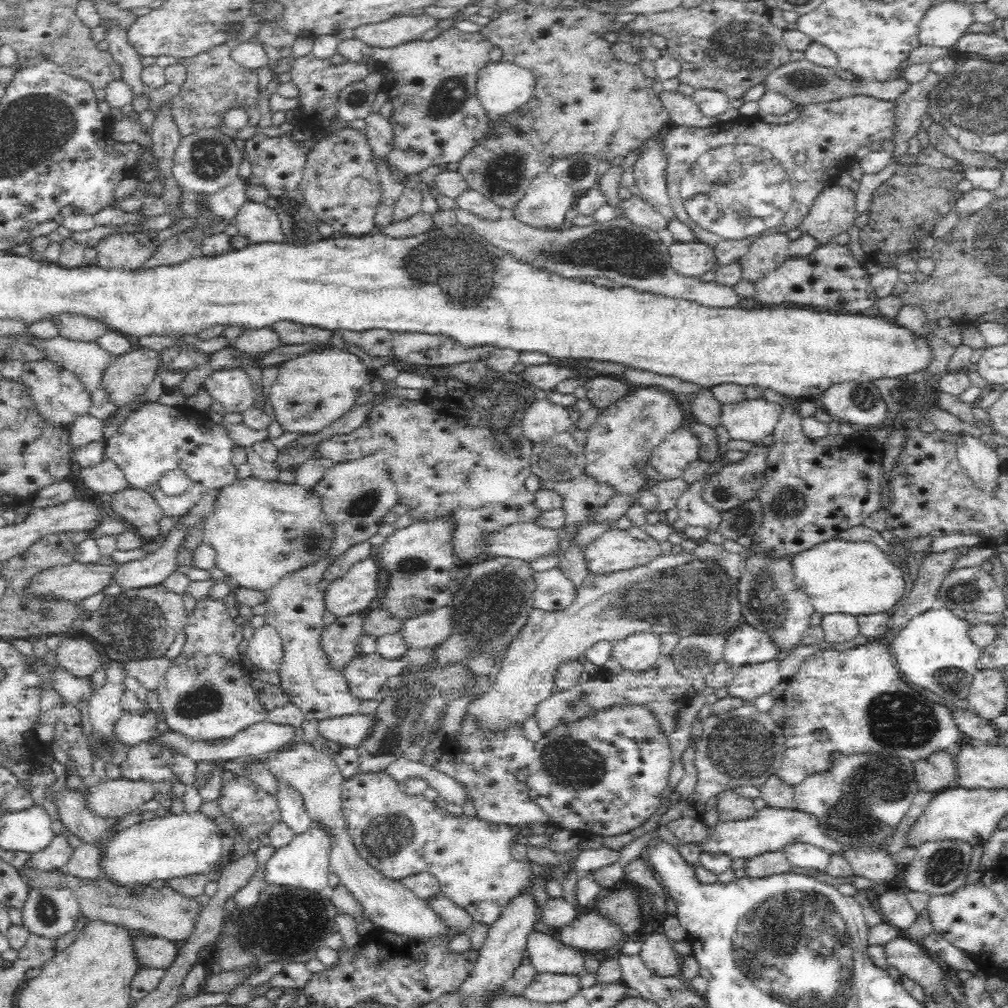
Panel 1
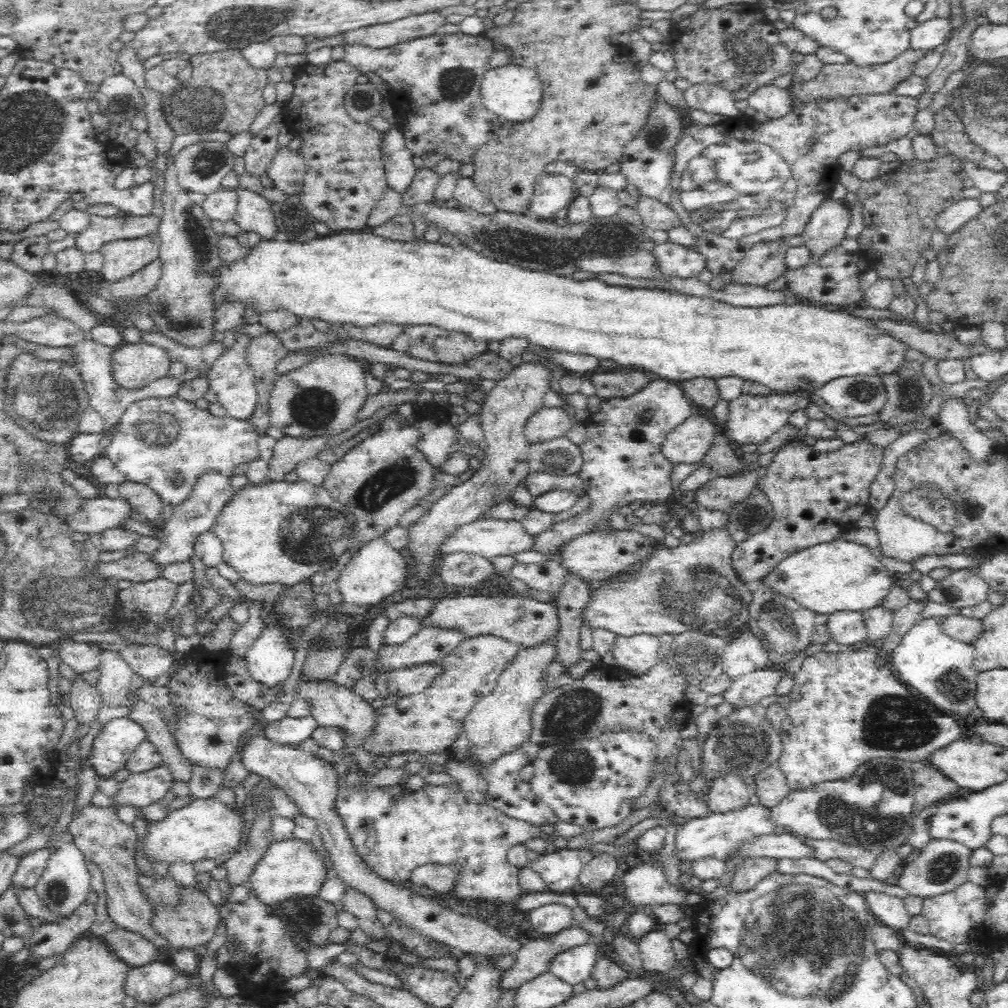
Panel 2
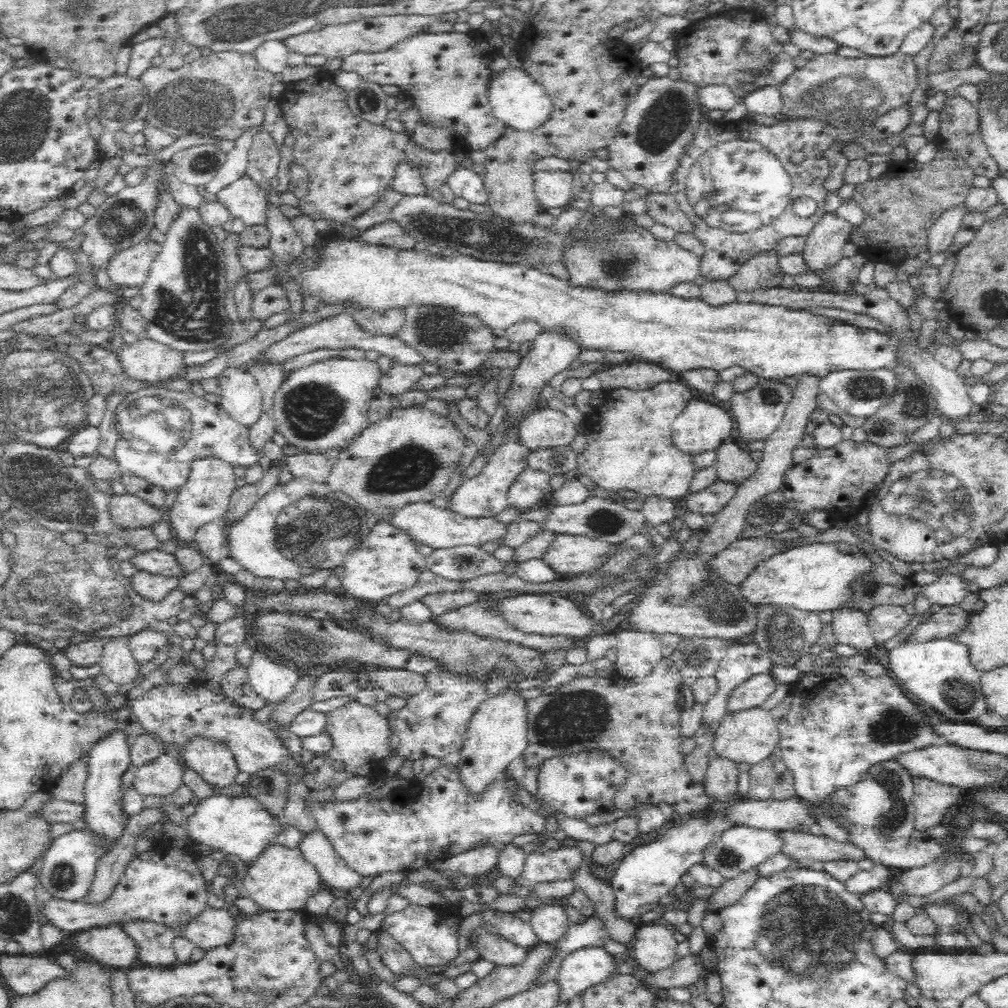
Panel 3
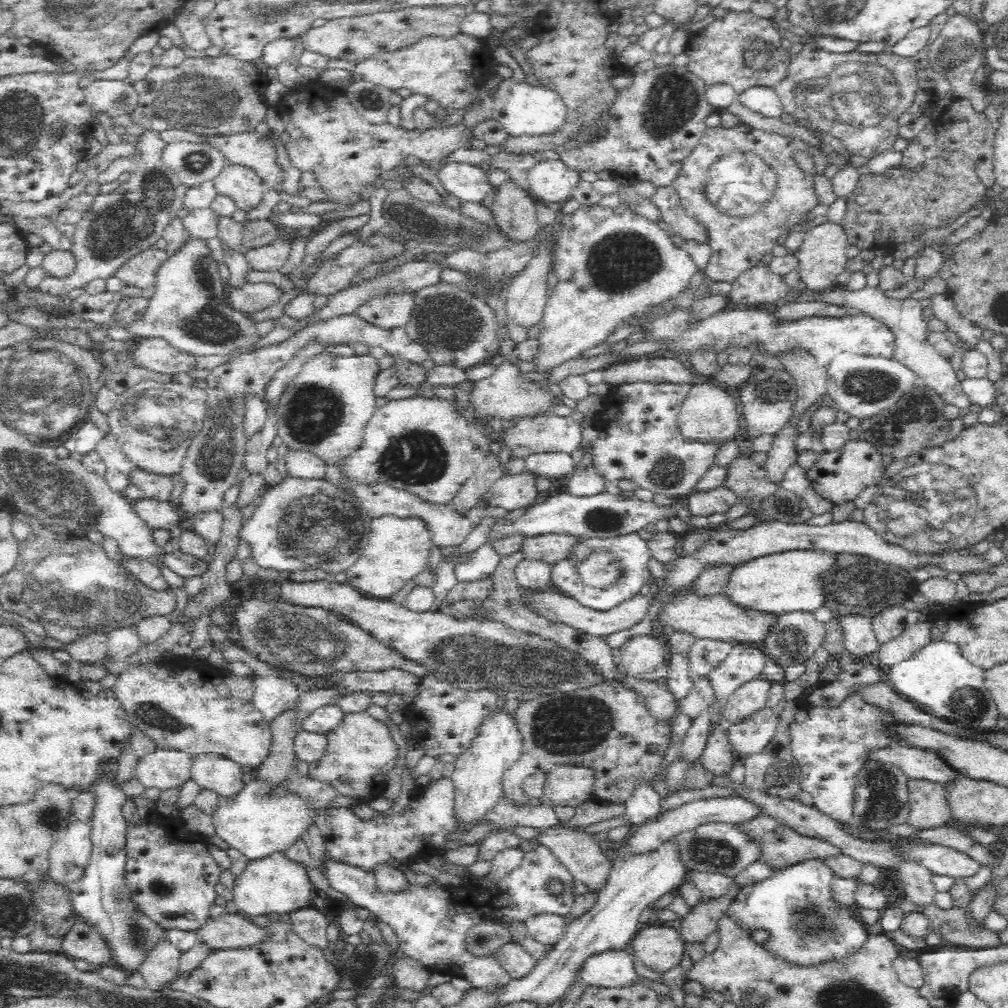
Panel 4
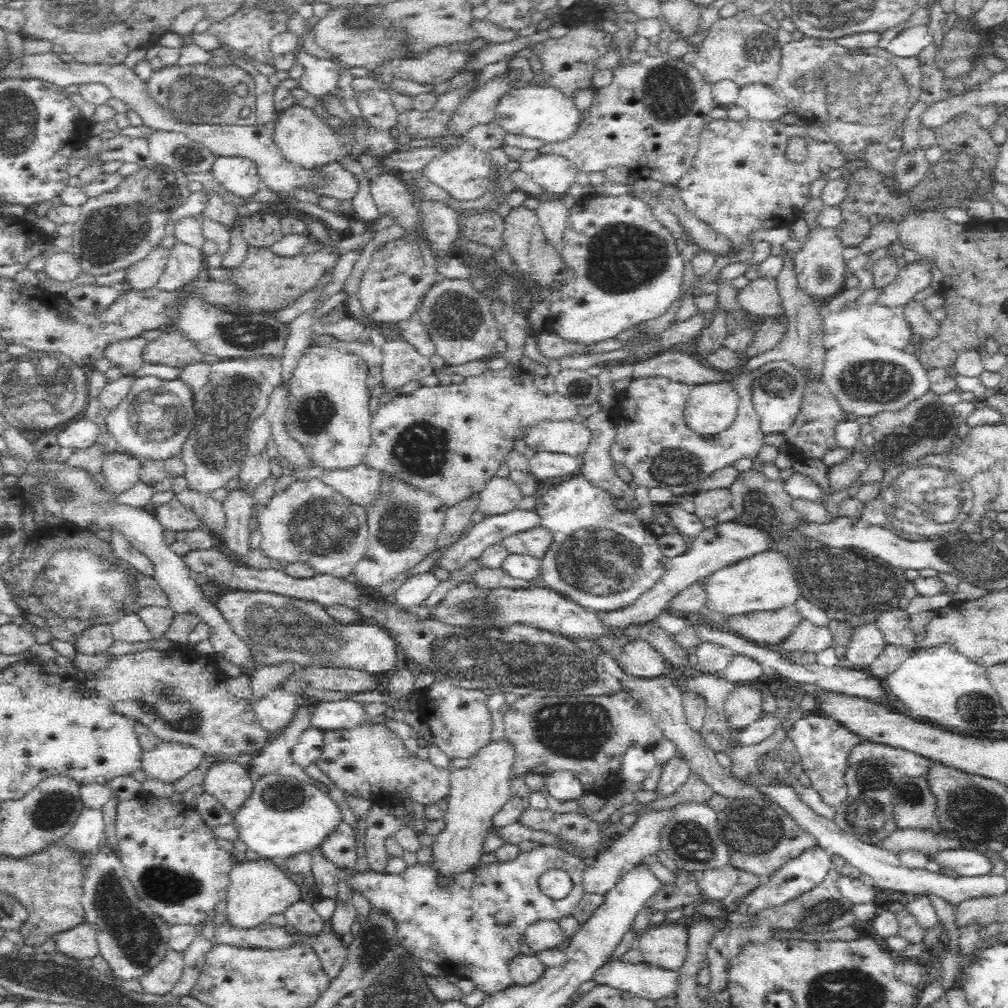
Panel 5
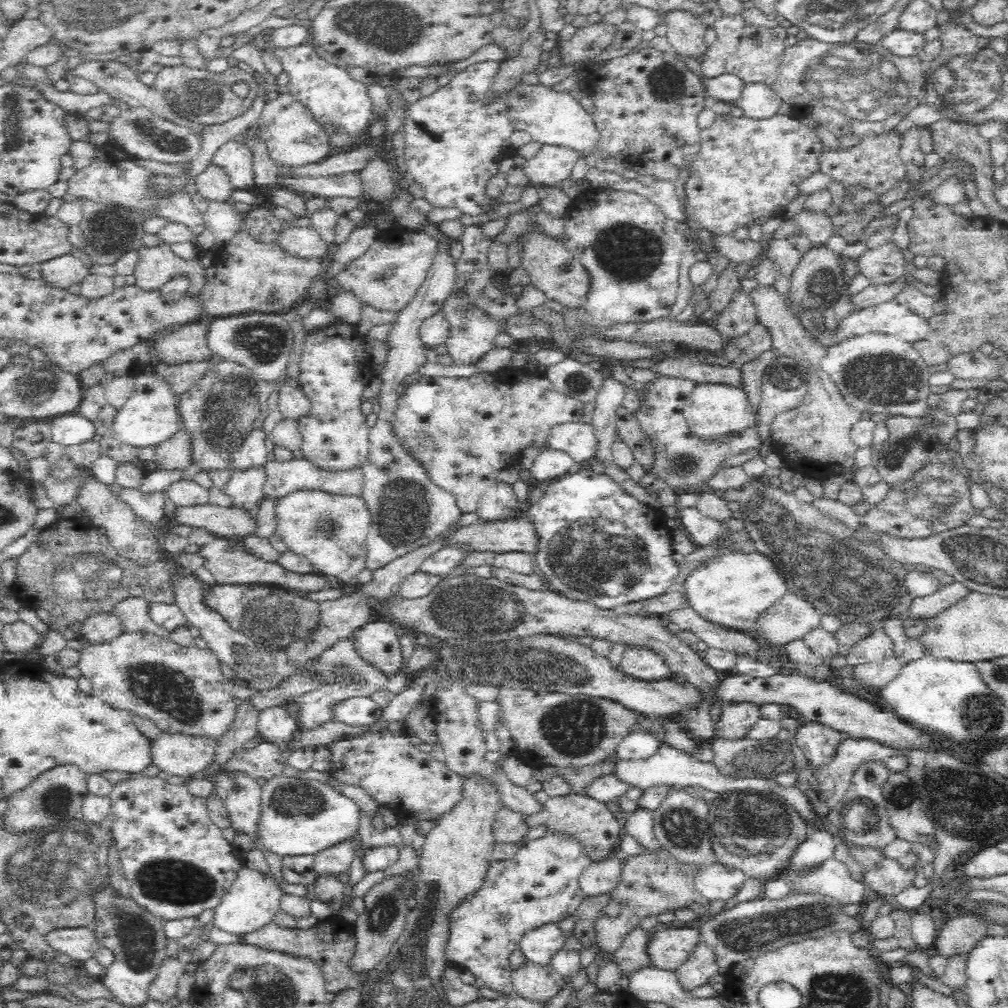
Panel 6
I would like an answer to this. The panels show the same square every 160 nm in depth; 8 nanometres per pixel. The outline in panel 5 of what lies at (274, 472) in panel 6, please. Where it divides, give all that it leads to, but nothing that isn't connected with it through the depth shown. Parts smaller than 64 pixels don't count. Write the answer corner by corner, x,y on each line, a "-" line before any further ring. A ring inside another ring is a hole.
365,463
357,464
349,469
327,471
322,467
312,465
301,471
295,471
296,480
302,481
317,478
340,493
345,499
368,506
380,482
380,472

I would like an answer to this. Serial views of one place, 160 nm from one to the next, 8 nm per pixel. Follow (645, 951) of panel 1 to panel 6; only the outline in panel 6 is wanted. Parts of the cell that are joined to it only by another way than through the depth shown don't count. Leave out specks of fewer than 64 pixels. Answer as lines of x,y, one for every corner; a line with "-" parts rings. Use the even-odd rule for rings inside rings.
670,928
653,933
647,951
654,967
674,972
687,961
700,941
700,930
696,928

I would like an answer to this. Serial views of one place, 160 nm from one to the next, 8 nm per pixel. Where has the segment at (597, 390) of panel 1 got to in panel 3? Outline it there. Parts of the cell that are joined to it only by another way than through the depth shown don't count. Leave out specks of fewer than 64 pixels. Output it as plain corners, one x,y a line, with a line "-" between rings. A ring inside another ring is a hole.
629,361
612,366
609,370
598,370
602,381
602,390
611,391
619,387
629,387
632,390
644,390
657,386
662,382
678,380
678,376
670,369
647,361
636,364

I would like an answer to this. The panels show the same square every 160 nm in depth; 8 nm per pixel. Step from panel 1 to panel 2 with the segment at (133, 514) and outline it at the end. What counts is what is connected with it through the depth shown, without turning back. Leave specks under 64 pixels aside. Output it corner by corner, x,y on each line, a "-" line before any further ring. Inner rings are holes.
125,480
119,485
119,496
129,500
133,509
140,512
147,521
159,522
165,504
161,496
149,486

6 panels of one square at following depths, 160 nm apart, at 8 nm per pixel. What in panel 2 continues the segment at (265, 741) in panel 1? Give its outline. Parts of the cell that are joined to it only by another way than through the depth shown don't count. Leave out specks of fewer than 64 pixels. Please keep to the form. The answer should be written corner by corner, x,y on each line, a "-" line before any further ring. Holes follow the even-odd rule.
311,713
302,717
287,714
279,721
272,721
263,732
280,744
296,746
299,742
310,740
311,734
318,727
319,724

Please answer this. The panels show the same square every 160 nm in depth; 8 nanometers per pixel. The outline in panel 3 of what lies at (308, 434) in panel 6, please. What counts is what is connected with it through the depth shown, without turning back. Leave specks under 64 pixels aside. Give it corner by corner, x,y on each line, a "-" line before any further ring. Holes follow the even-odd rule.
332,358
308,367
292,371
281,388
275,394
273,413
275,425
288,446
294,446
304,453
325,455
328,450
346,450
358,436
370,425
368,410
372,392
378,387
382,370
378,362
370,360
348,360
348,358

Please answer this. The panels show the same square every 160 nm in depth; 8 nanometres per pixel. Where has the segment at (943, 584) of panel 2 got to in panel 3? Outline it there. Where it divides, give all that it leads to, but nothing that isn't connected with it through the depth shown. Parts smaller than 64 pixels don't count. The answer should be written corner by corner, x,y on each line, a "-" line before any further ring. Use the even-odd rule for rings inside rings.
944,574
923,587
922,594
933,604
938,606
958,605
958,602
966,596
967,586
964,578
959,575

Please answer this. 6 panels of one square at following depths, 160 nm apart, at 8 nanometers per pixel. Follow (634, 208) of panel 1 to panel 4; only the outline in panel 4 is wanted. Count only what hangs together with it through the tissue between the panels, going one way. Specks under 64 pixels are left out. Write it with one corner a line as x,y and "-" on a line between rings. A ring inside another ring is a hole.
673,185
658,187
650,200
660,209
663,221
672,226
678,236
700,244
709,242
708,229
686,212

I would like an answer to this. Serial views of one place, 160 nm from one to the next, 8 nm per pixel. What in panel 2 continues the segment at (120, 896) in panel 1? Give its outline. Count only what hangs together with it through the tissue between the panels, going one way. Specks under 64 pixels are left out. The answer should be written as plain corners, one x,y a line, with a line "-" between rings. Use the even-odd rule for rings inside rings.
193,887
186,888
183,899
182,906
172,910
172,912
169,912
169,910
166,910
166,912
165,910
155,910
154,927
170,941
174,949
194,949
195,946
206,945
216,936
216,930
222,923
219,907
214,906
206,892
199,892

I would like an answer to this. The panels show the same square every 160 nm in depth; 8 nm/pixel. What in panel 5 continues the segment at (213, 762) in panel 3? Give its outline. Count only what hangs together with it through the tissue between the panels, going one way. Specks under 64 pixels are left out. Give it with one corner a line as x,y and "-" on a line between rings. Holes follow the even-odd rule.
233,760
214,765
203,783
205,793
214,796
233,819
250,802
254,786
247,768

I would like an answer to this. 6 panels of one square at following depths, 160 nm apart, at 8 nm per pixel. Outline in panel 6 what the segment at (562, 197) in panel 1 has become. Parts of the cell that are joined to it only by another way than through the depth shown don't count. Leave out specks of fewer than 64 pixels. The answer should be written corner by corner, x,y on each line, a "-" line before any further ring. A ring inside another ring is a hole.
544,144
522,166
515,165
511,170
522,169
532,185
559,186
562,180
570,177
572,168
578,161
572,149

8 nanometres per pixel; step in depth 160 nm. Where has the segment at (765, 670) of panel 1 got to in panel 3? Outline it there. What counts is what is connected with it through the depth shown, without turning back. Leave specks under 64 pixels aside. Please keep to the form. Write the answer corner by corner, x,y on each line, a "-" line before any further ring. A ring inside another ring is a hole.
757,674
750,677
730,694
727,702
728,712
739,713
743,710
760,707
774,692
777,683
769,674

